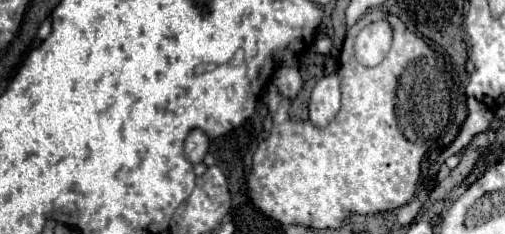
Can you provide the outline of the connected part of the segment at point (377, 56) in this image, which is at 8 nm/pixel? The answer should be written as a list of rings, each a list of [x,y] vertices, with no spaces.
[[[373,21],[355,39],[355,57],[361,65],[373,67],[385,59],[391,47],[393,27],[389,21]]]

